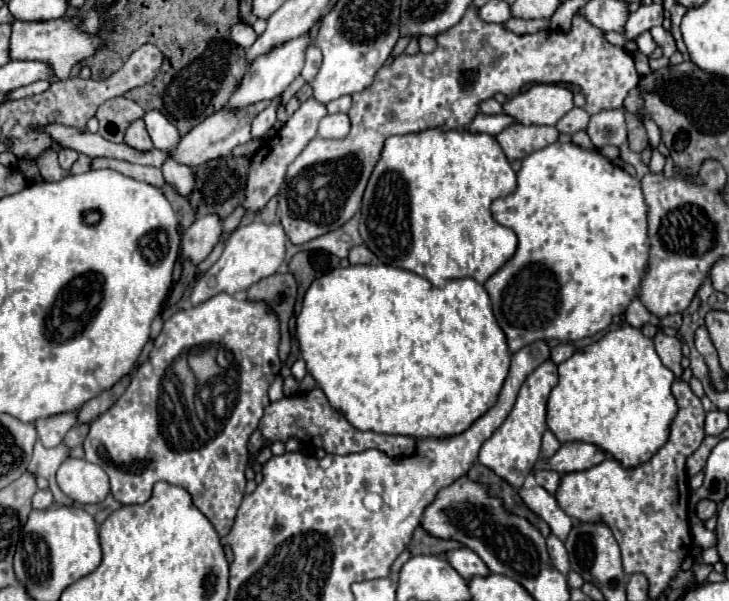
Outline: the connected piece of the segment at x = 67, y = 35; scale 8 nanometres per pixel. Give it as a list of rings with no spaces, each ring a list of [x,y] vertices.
[[[74,17],[70,21],[60,19],[60,21],[38,21],[38,23],[24,23],[24,21],[14,21],[12,23],[12,35],[10,35],[10,45],[8,45],[8,55],[12,61],[40,61],[48,63],[58,79],[68,79],[72,73],[72,67],[94,55],[98,49],[104,47],[100,35],[88,35],[76,31],[80,17]]]

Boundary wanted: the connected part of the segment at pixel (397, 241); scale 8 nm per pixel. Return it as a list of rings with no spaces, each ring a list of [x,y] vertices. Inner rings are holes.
[[[428,129],[418,135],[394,135],[386,139],[382,157],[366,185],[360,235],[380,263],[418,273],[432,285],[438,285],[438,279],[448,281],[462,277],[484,283],[516,253],[516,235],[512,229],[498,225],[490,213],[492,201],[508,197],[514,191],[516,173],[492,135],[468,133],[462,129]]]

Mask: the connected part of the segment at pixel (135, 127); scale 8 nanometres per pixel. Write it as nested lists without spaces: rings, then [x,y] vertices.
[[[136,119],[136,121],[126,129],[124,141],[126,141],[130,147],[138,149],[138,151],[150,151],[150,149],[154,147],[152,141],[150,141],[150,137],[148,137],[148,131],[146,131],[146,125],[144,125],[142,119]]]

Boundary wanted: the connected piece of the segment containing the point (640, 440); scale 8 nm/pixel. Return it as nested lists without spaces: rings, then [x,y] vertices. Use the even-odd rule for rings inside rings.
[[[624,323],[616,331],[606,333],[600,341],[584,347],[568,361],[558,365],[560,381],[548,397],[548,429],[560,443],[592,443],[622,467],[632,469],[650,461],[670,437],[670,425],[678,413],[676,397],[672,395],[674,373],[660,361],[652,339],[644,337],[640,329]]]

